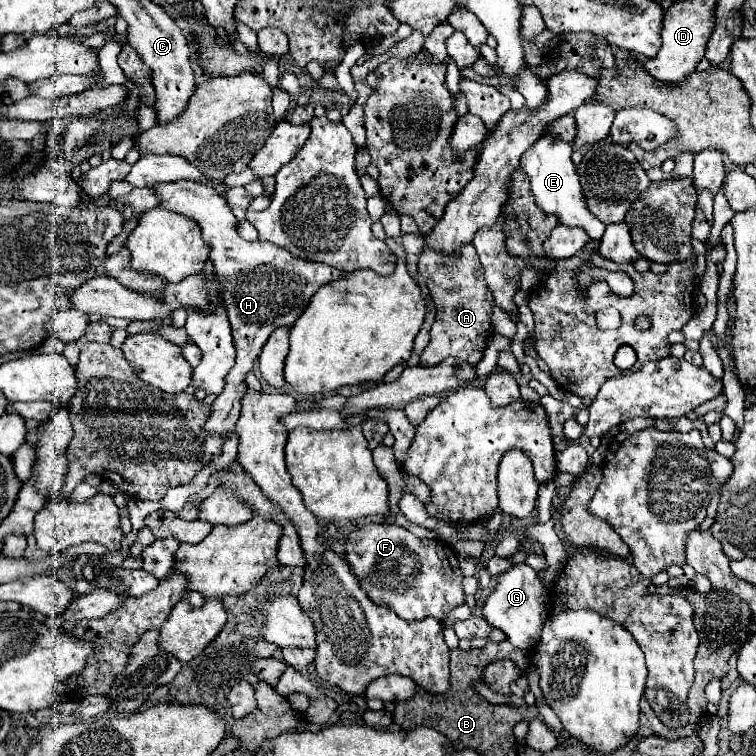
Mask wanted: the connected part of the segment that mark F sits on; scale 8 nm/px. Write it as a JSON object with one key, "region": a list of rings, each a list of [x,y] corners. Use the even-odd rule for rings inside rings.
{"region":[[[366,524],[364,528],[354,530],[346,542],[346,562],[350,564],[352,574],[358,578],[360,588],[374,604],[392,608],[404,620],[422,620],[426,616],[446,620],[456,606],[464,604],[462,574],[458,562],[450,564],[450,556],[454,556],[454,552],[448,544],[440,540],[420,540],[396,524]]]}

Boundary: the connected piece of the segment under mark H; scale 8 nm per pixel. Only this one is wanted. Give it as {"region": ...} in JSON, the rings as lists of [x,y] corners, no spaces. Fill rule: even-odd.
{"region":[[[178,180],[178,182],[152,186],[152,190],[160,194],[162,208],[194,218],[200,224],[202,238],[212,246],[210,260],[214,262],[218,274],[224,276],[222,288],[224,288],[226,312],[232,326],[232,338],[236,346],[236,364],[226,376],[224,392],[212,404],[210,416],[204,424],[204,432],[228,438],[234,432],[234,424],[240,414],[240,398],[244,396],[246,390],[244,378],[252,370],[252,364],[262,352],[262,346],[266,344],[268,336],[280,326],[294,324],[320,286],[334,282],[338,278],[346,278],[348,272],[310,260],[304,262],[302,258],[290,256],[288,250],[272,242],[242,240],[236,230],[238,220],[228,208],[226,198],[216,194],[212,186],[204,186],[200,182],[190,182],[190,180]]]}

